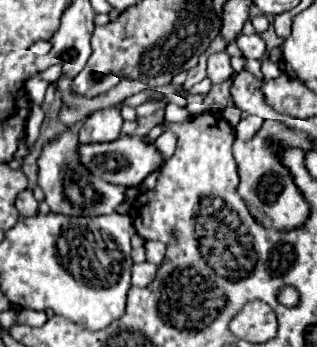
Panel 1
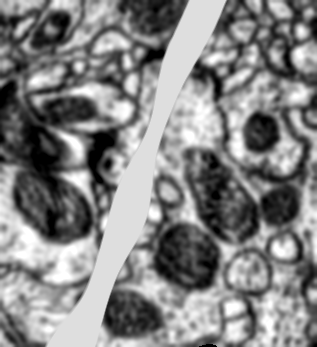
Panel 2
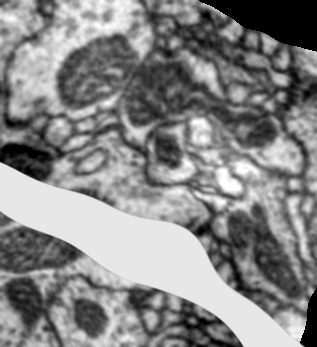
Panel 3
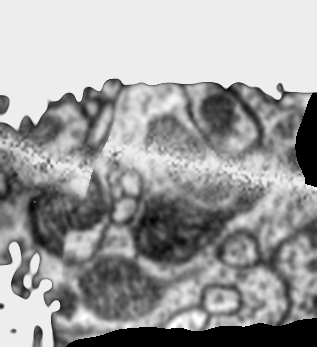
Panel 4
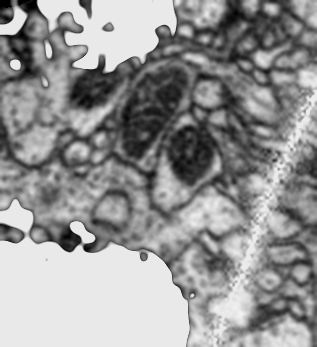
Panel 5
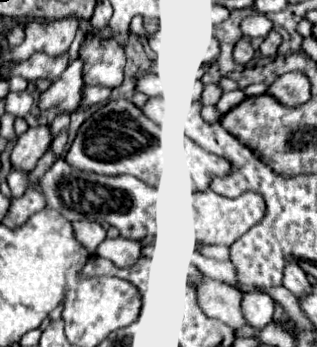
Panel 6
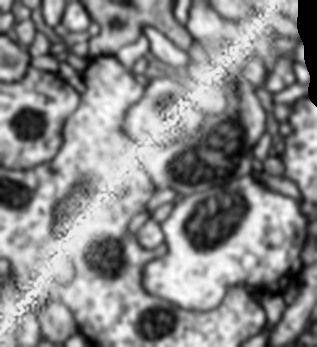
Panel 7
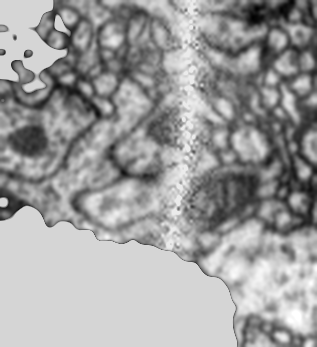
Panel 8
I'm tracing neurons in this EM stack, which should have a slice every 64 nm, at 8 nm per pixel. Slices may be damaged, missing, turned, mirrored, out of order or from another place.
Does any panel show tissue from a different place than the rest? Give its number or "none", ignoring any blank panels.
none

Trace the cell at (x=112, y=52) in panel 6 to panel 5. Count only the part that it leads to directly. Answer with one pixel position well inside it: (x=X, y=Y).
(x=257, y=184)

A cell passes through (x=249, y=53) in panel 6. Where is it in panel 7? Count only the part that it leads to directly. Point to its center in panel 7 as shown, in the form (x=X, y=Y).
(x=52, y=6)

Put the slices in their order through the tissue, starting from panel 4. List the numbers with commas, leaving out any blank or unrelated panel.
4, 1, 2, 3, 7, 5, 8, 6

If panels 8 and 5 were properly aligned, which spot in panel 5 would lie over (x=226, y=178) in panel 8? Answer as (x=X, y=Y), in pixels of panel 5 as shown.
(x=168, y=112)

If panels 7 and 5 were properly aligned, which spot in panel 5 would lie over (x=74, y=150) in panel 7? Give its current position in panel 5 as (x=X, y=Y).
(x=143, y=243)

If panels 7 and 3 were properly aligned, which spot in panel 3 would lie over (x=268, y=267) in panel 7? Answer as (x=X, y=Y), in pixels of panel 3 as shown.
(x=70, y=3)

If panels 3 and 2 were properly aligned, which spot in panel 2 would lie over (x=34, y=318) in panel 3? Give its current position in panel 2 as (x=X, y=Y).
(x=304, y=185)

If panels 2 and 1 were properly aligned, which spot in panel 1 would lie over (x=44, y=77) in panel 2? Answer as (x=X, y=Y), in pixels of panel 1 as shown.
(x=94, y=129)

